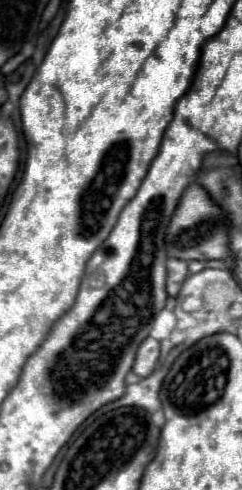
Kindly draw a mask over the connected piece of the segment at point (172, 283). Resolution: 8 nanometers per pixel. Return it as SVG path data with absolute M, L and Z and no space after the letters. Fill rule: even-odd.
M169 258L167 260L167 270L169 270L169 278L167 278L167 292L169 296L177 296L185 278L189 276L189 268L187 262L181 262L179 258Z

